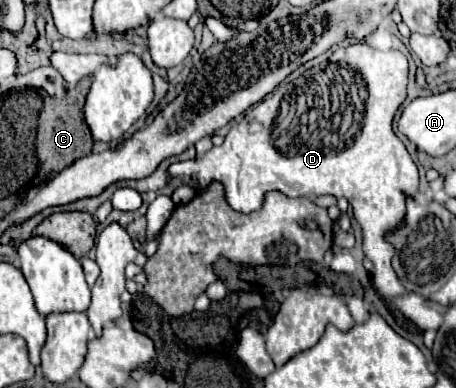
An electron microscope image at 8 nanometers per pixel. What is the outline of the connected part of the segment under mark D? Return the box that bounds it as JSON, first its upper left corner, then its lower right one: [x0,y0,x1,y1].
[168,43,418,297]

